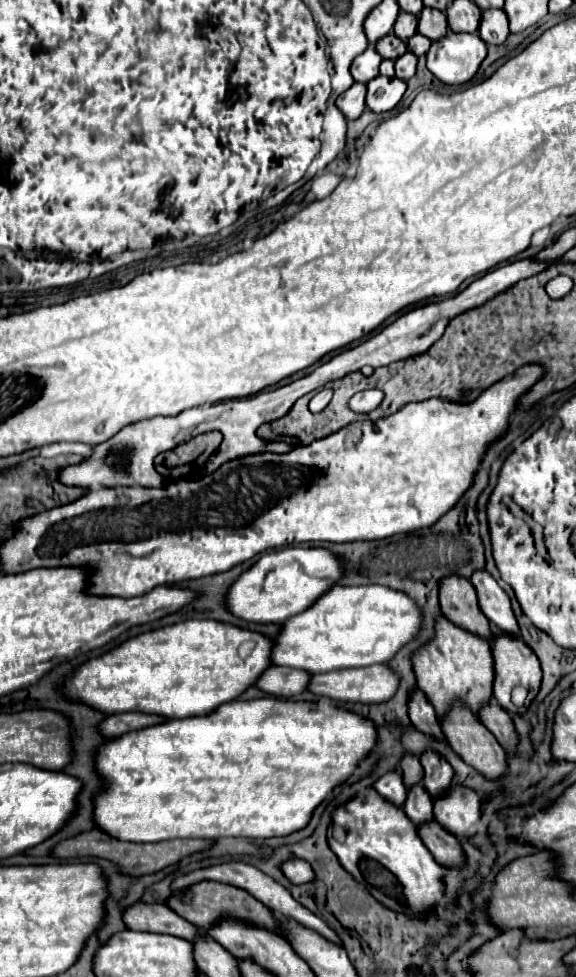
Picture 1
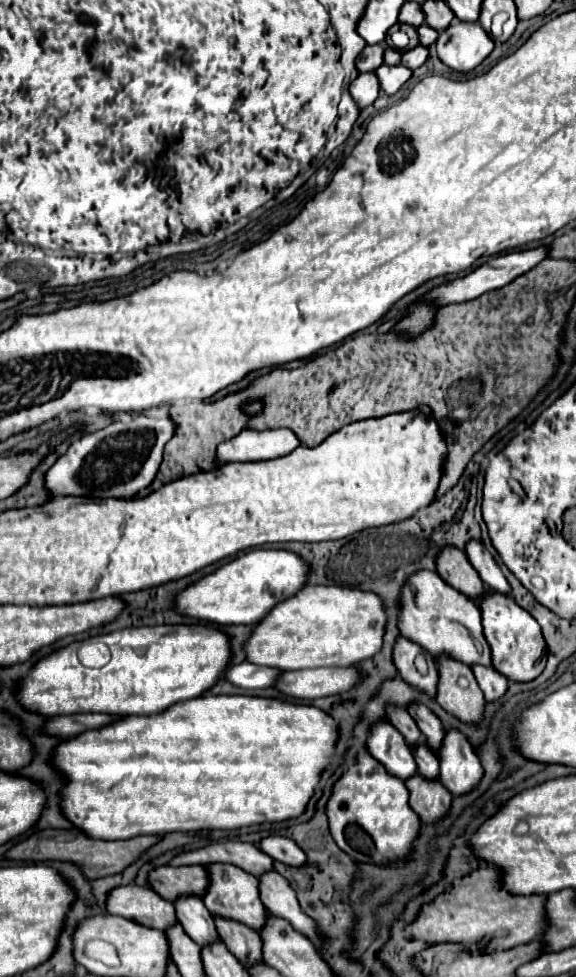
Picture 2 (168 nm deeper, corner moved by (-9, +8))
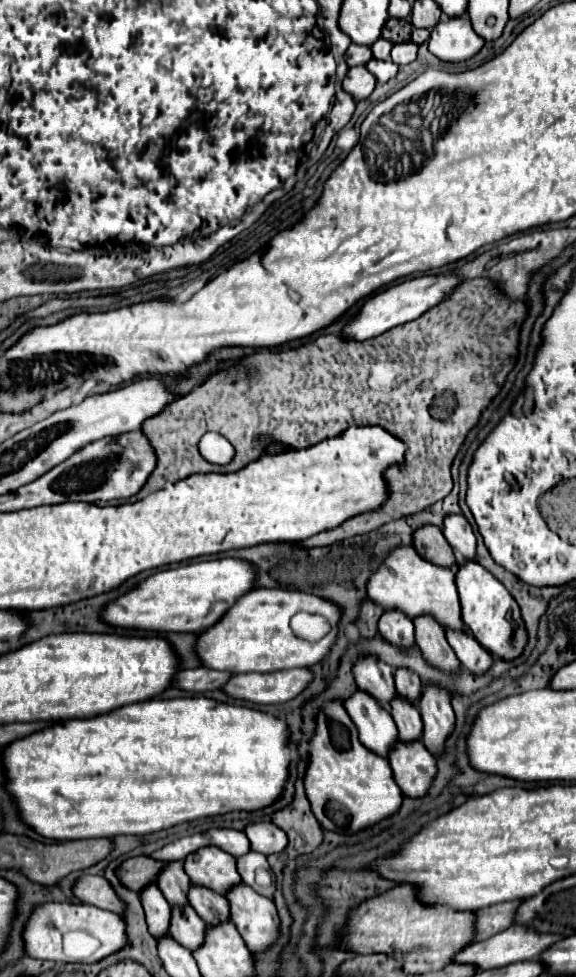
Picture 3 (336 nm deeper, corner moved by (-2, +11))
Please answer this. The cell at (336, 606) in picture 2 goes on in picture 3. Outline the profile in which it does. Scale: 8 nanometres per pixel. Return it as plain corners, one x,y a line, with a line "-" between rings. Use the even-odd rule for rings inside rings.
252,589
244,593
214,625
198,635
194,649
200,665
206,669
230,673
272,673
294,667
310,667
322,661
336,641
336,629
332,629
320,641
304,641
296,637
290,627
290,619
298,611
322,615
332,627
338,625
340,619
340,609
330,605
330,601
322,601
322,597
286,589

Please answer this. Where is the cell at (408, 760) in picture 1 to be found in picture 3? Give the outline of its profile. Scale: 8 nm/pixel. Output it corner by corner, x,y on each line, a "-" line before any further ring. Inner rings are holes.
364,655
352,665
352,675
358,689
376,697
384,707
396,695
394,689
394,671
388,663
380,661
376,655

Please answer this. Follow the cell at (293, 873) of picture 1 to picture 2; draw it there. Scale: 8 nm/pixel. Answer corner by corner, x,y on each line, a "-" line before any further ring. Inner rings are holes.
269,836
265,840
261,840
259,848
269,854
273,860
279,860
287,866
303,866
307,862
305,852
293,844
293,840
289,838
281,838
281,836

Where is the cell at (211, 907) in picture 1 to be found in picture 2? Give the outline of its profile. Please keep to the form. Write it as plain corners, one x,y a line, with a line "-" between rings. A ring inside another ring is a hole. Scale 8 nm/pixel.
161,866
149,874
149,886
153,886
153,890
169,902
175,902
179,896
203,898
207,882
209,872
205,866
185,866
179,876
173,866

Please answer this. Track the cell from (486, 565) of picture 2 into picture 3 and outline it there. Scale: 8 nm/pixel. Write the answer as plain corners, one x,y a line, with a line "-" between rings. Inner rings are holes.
446,515
442,533
454,551
460,551
464,559
474,559
476,537
464,515

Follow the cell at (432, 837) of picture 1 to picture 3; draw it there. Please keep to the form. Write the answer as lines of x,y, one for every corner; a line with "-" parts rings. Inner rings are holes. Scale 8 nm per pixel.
420,739
410,743
396,741
388,753
388,761
394,771
394,779
404,795
426,795
436,775
436,759
430,755

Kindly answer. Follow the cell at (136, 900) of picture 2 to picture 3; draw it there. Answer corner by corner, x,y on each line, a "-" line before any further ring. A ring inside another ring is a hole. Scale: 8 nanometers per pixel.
82,875
80,879
76,879
72,885
72,893
82,903
96,905
96,907
106,909
106,911
116,913
118,909
122,909
122,901
116,897
110,883
98,875

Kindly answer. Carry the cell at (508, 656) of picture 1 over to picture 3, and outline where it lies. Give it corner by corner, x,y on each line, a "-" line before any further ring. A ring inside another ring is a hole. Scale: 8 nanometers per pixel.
478,561
458,563
456,587
462,605
462,621
470,629
474,639
478,639
478,643
484,645
490,653
506,661
518,657
526,645
526,631
520,621
520,607
510,597
506,587
494,575
490,575

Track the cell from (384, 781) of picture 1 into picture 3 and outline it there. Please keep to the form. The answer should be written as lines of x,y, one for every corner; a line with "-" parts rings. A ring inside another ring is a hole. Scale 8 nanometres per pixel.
366,691
352,693
350,699
344,701
344,705
348,715
358,727
360,741
366,747
374,745
374,749
378,747
378,741
380,741
380,751
382,751
380,755
386,757
386,753
390,751
390,745
394,745
394,739
398,739
398,729
388,709
378,705
378,701
370,697

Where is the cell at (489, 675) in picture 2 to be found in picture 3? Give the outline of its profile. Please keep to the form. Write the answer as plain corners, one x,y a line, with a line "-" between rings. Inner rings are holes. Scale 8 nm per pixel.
446,629
446,639
448,639
450,647
454,649
456,657
460,659
462,667
466,667
474,673
482,673
482,671
490,669
490,665
492,665
490,653
474,637
470,637
466,631

